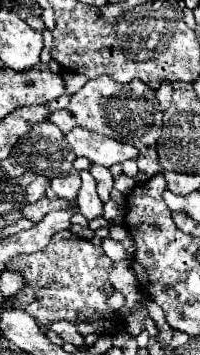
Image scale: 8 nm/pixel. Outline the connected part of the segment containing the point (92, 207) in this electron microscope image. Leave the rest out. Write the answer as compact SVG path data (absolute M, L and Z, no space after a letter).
M81 171L81 179L83 179L83 185L81 185L81 191L77 197L77 205L79 205L81 215L87 221L93 221L93 219L103 215L103 203L95 191L95 179L91 177L91 173Z

